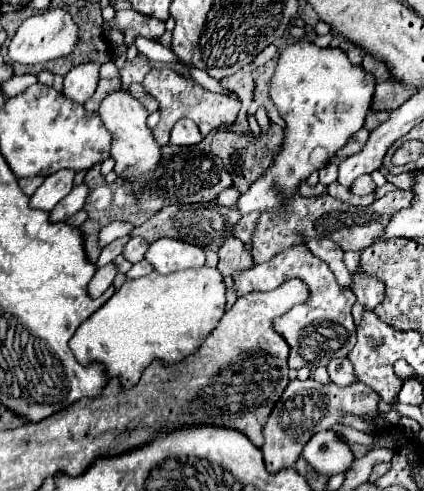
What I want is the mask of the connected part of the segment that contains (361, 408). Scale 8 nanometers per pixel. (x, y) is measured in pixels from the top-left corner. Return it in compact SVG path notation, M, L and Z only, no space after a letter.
M307 379L307 381L291 381L289 387L285 389L283 397L279 399L279 405L275 405L267 425L263 427L265 433L265 443L263 443L263 459L265 459L265 467L269 473L277 473L281 469L293 467L297 457L303 451L303 445L319 431L331 429L333 425L337 425L339 421L339 413L341 411L351 411L357 417L375 417L377 413L377 403L379 397L373 389L367 389L367 385L355 381L347 387L339 387L335 383L331 385L321 385L315 379Z

